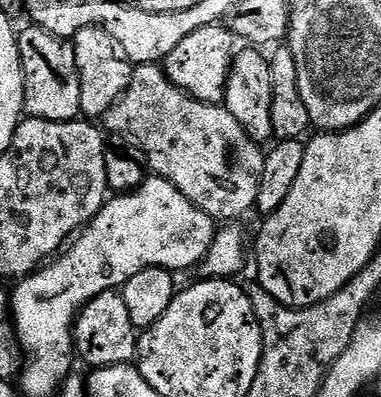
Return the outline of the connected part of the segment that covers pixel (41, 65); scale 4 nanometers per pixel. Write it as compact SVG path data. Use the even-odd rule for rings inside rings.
M26 25L18 31L18 52L24 77L24 111L29 118L73 123L79 118L80 77L76 69L73 42L56 37L44 29Z

